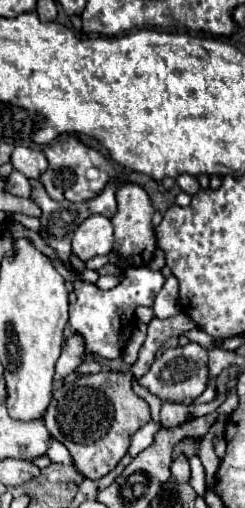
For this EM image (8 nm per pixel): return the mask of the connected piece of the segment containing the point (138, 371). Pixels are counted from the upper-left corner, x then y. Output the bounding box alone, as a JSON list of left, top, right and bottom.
[44,312,198,480]

